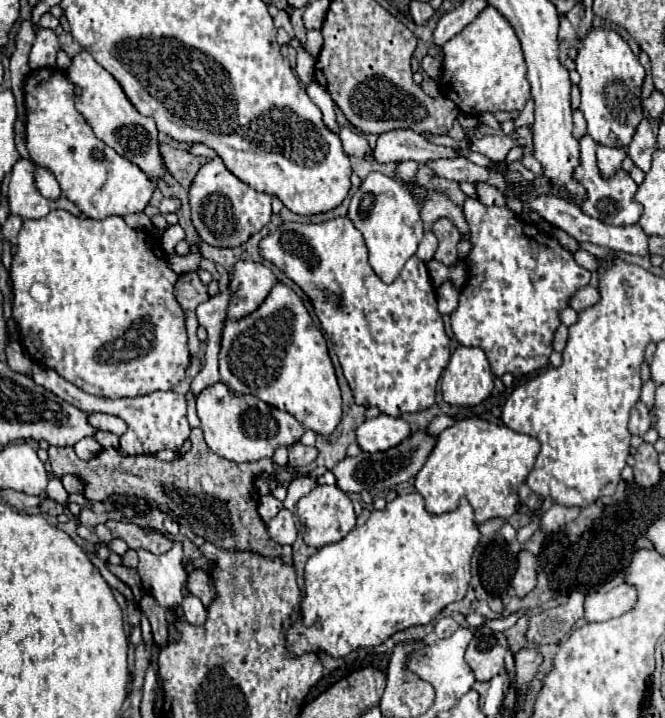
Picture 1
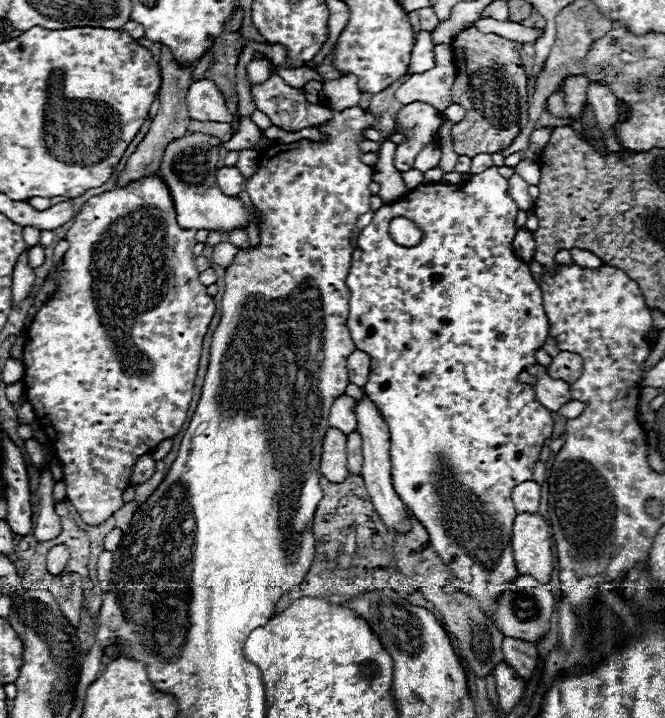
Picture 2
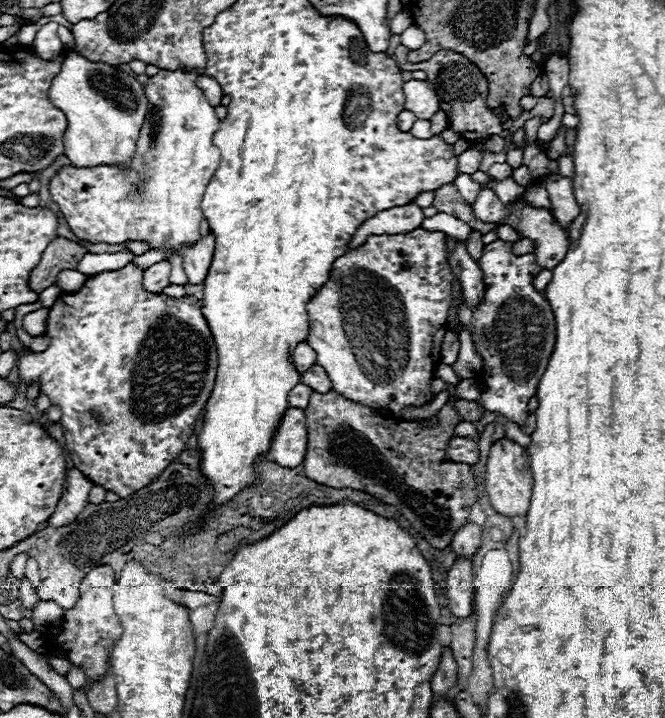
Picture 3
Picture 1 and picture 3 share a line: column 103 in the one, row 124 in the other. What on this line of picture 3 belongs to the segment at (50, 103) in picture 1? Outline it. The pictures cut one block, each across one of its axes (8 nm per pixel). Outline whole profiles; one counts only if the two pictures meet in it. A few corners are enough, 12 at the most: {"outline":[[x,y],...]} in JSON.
{"outline":[[196,72],[146,82],[128,168],[62,166],[50,180],[74,236],[182,250],[220,120]]}

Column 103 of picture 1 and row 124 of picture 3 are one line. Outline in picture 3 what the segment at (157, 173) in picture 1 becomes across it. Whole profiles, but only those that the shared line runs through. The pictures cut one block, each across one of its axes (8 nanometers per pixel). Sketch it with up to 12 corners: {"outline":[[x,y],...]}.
{"outline":[[66,50],[50,102],[76,166],[122,164],[144,86]]}

